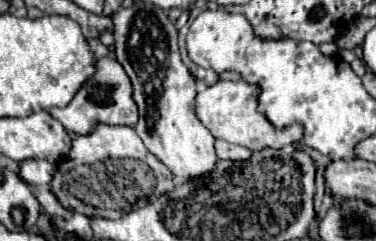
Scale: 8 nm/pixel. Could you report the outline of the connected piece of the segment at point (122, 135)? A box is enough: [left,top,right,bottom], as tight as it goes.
[51,123,175,219]

